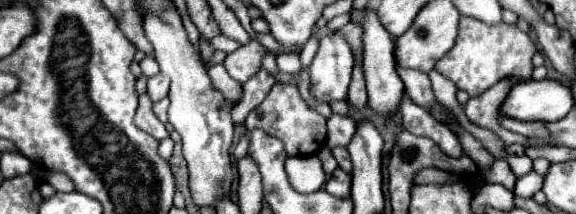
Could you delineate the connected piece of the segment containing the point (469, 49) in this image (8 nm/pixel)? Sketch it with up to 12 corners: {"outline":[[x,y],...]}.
{"outline":[[463,16],[435,70],[469,96],[529,80],[537,48],[515,24]]}

